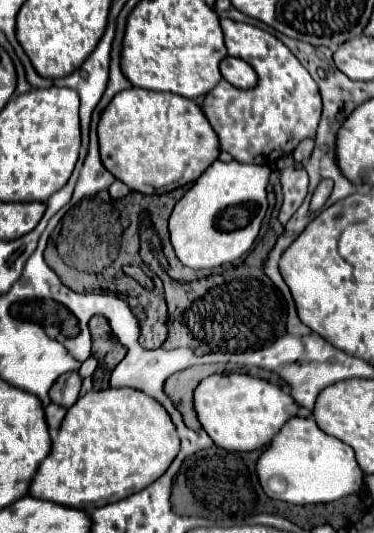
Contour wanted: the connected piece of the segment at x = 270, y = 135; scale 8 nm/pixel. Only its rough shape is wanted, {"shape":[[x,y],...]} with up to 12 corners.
{"shape":[[221,19],[253,89],[221,81],[203,113],[221,149],[267,163],[315,139],[321,93],[275,35]]}

